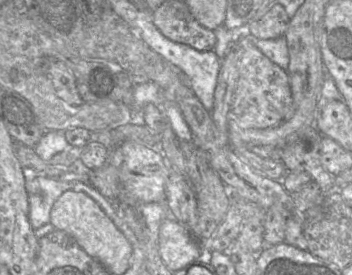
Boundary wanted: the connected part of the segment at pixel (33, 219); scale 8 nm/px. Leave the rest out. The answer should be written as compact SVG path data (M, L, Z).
M29 173L26 188L29 193L29 220L34 230L50 223L51 209L56 200L64 192L84 192L101 207L105 214L132 244L134 249L134 244L137 240L133 233L130 233L121 223L125 221L118 214L115 201L104 197L96 188L89 184L89 182L62 181Z

